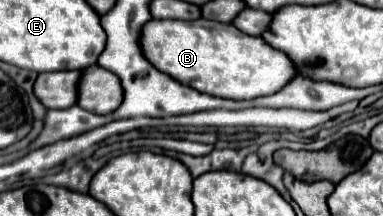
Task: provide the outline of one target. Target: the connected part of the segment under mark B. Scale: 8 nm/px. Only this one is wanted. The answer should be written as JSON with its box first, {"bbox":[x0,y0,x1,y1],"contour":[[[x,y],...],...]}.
{"bbox":[140,18,298,100],"contour":[[[200,18],[198,22],[150,20],[142,28],[140,44],[144,56],[158,70],[174,76],[186,86],[220,98],[252,100],[258,96],[270,96],[298,76],[290,58],[286,58],[282,50],[272,48],[260,36],[250,36],[232,24],[206,18]]]}

